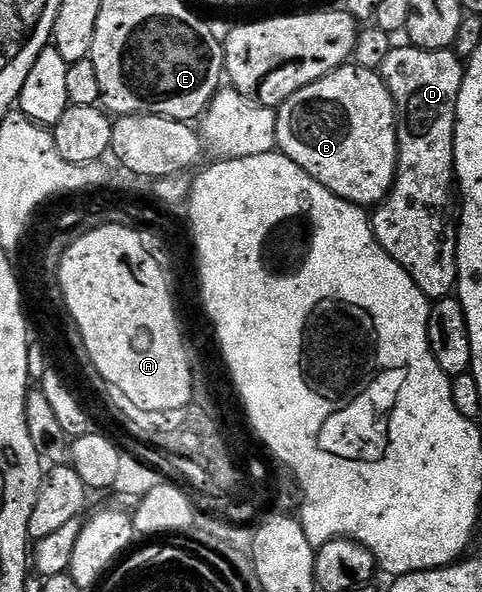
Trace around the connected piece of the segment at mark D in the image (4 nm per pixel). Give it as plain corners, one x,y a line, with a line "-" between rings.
395,45
380,71
398,114
398,171
394,187
373,207
370,227
376,240
431,300
449,298
458,285
458,223
454,177
456,104
463,59
448,50

